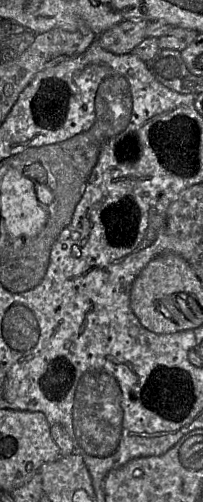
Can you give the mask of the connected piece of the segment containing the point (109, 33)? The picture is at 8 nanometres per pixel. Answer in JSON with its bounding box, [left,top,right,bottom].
[96,20,152,55]

